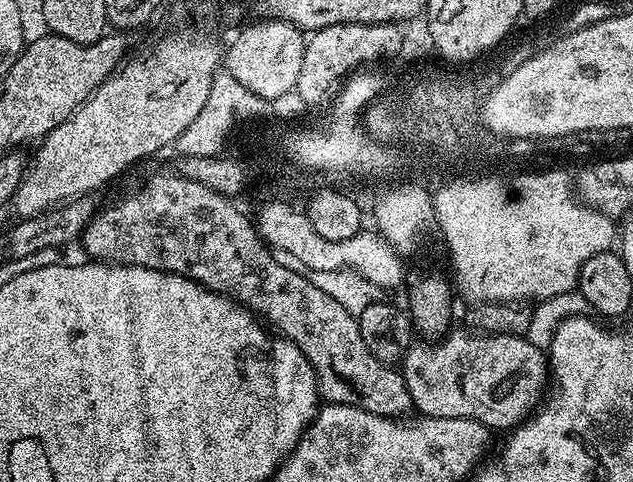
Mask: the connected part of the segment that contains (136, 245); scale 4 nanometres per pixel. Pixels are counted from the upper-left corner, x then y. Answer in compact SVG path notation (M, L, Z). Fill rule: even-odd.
M164 170L161 174L152 174L137 190L114 199L109 206L101 205L97 209L82 235L84 250L88 253L85 255L98 262L181 274L202 284L207 290L225 294L241 306L247 306L265 323L273 327L276 325L275 329L303 352L314 368L316 388L325 403L333 406L357 406L383 418L399 419L407 415L404 413L411 411L413 405L403 373L396 366L382 364L382 360L377 360L370 353L370 348L366 348L360 335L357 315L342 308L333 296L328 296L312 284L307 274L299 274L286 268L286 264L278 264L275 253L260 237L253 219L247 218L234 203L236 202L231 197L185 178L183 173L171 174Z

